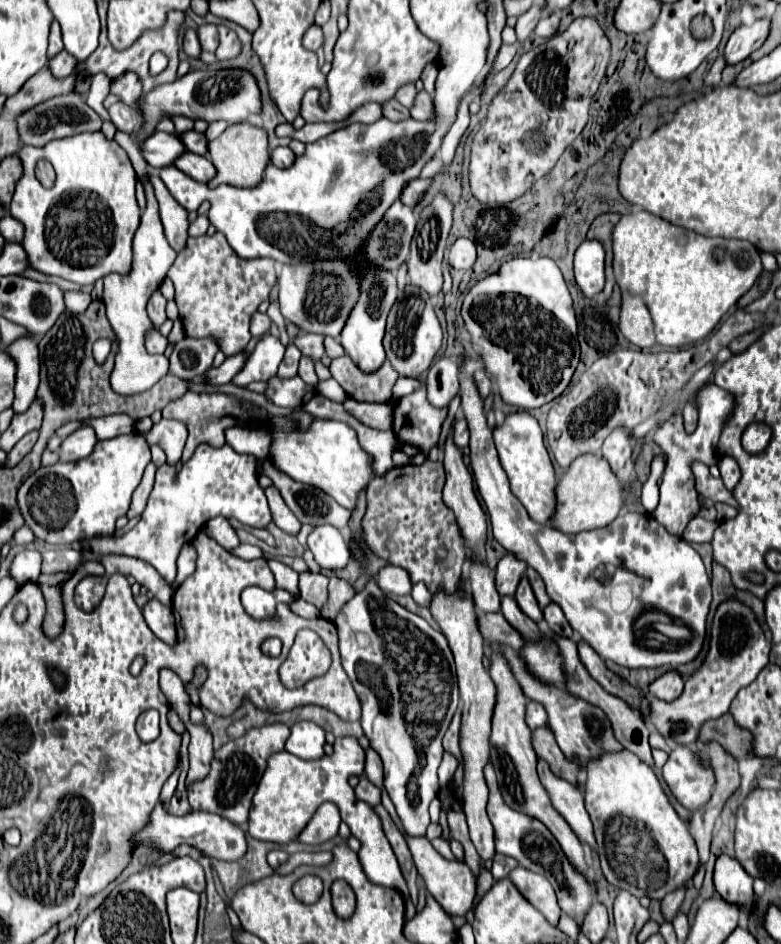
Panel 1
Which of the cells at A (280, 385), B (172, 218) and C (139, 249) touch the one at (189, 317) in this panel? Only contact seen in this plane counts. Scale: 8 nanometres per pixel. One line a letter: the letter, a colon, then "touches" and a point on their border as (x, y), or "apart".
A: apart
B: touches (185, 247)
C: touches (172, 264)

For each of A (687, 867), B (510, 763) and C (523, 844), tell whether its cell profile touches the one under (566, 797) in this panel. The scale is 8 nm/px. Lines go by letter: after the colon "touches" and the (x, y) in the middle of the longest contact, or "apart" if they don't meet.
A: touches (589, 818)
B: touches (555, 807)
C: apart

